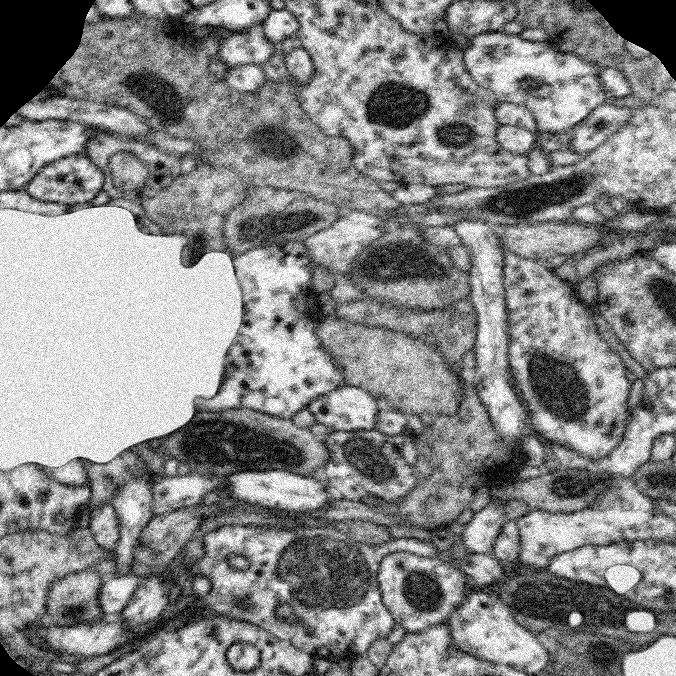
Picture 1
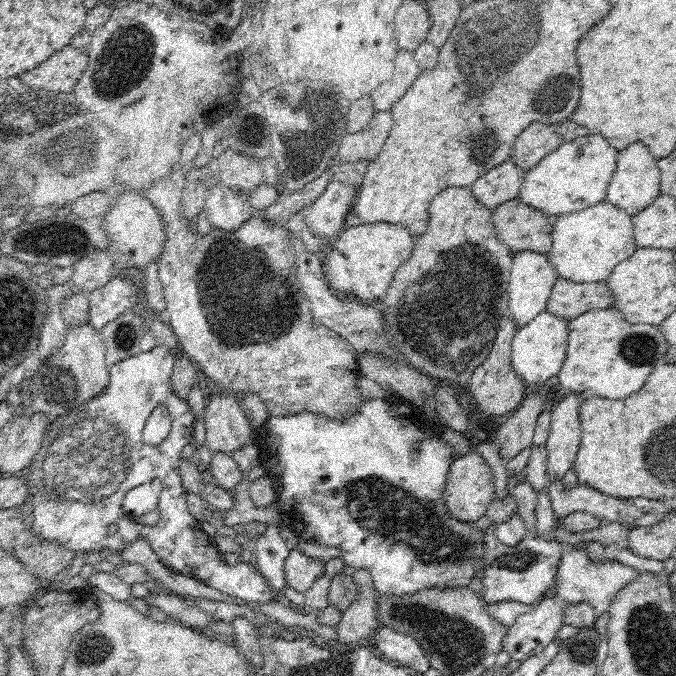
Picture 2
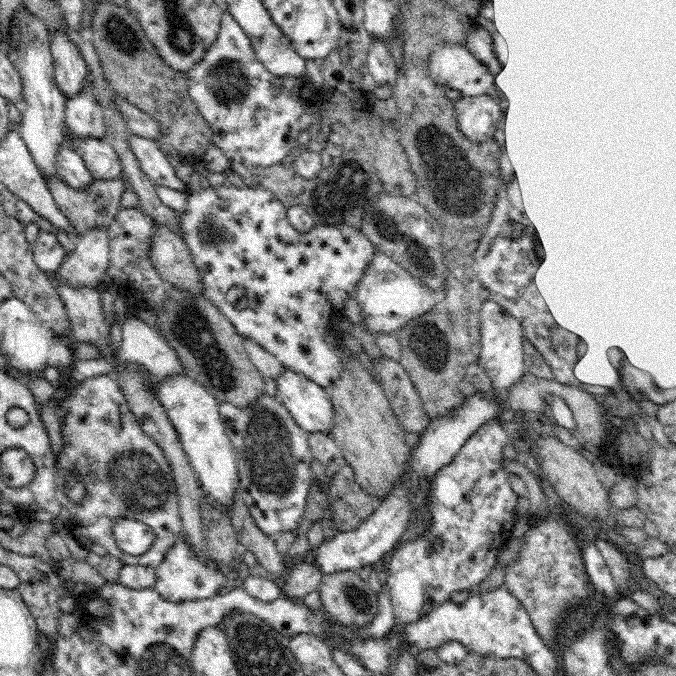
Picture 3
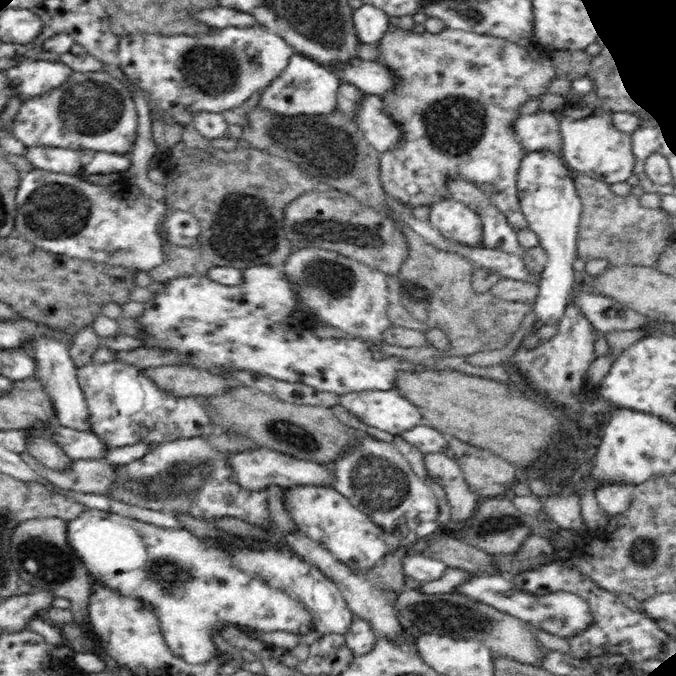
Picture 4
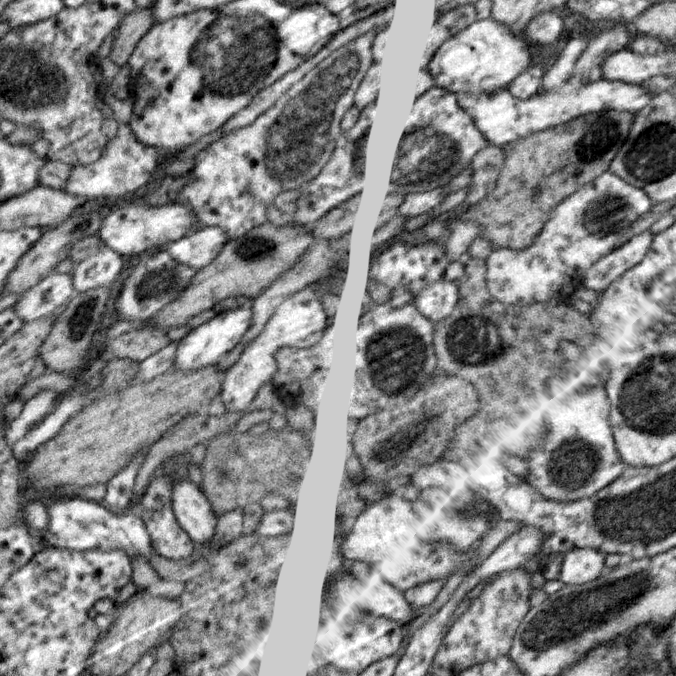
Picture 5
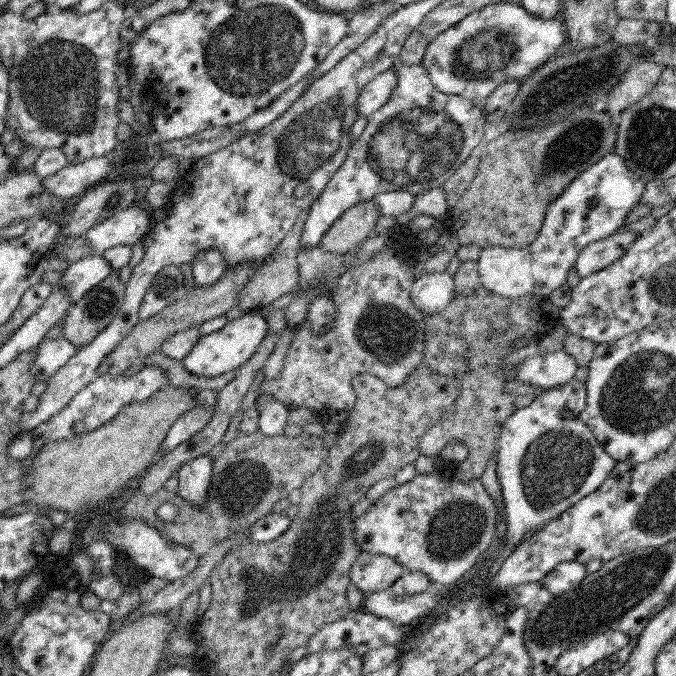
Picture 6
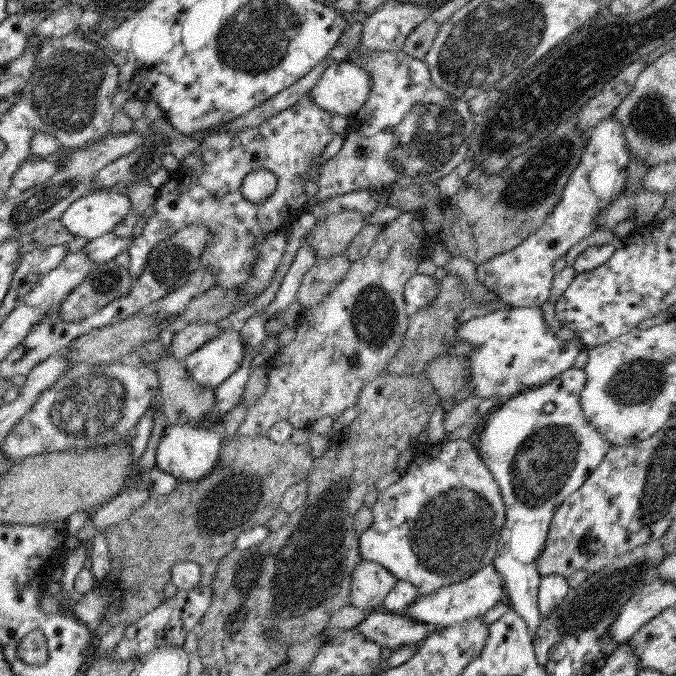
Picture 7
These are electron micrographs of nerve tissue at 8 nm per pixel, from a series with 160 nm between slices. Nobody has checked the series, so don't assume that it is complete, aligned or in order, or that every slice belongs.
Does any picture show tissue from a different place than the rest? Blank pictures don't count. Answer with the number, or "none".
2

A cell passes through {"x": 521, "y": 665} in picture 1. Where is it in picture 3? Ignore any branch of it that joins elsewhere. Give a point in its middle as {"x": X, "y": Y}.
{"x": 213, "y": 661}

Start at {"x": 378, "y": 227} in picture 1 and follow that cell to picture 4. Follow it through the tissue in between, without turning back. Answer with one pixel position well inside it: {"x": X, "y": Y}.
{"x": 346, "y": 294}

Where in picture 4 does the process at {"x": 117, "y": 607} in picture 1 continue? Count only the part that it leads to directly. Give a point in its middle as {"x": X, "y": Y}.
{"x": 194, "y": 587}

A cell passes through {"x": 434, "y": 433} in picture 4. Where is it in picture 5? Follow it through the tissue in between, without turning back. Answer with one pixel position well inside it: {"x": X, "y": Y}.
{"x": 160, "y": 364}

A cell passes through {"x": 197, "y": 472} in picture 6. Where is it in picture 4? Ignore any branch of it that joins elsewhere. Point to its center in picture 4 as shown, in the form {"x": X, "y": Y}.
{"x": 548, "y": 197}

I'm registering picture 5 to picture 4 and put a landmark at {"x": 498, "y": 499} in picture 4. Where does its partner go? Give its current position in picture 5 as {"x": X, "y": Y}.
{"x": 88, "y": 368}

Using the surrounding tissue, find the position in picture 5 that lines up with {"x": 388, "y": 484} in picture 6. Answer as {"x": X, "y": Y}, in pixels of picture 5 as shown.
{"x": 395, "y": 491}

